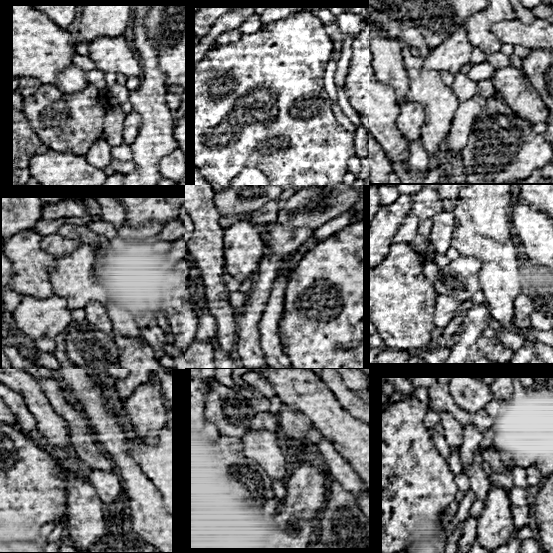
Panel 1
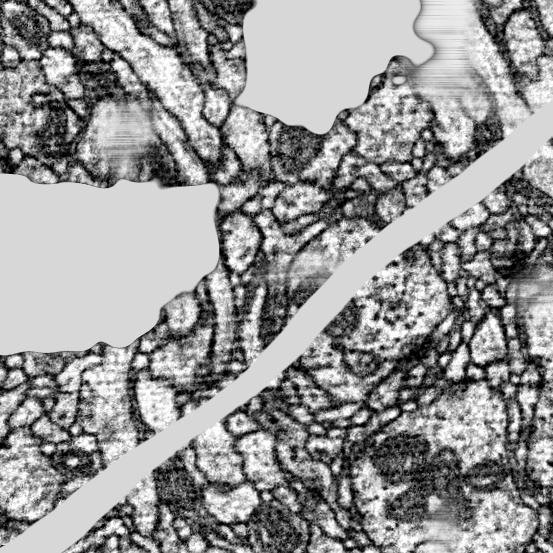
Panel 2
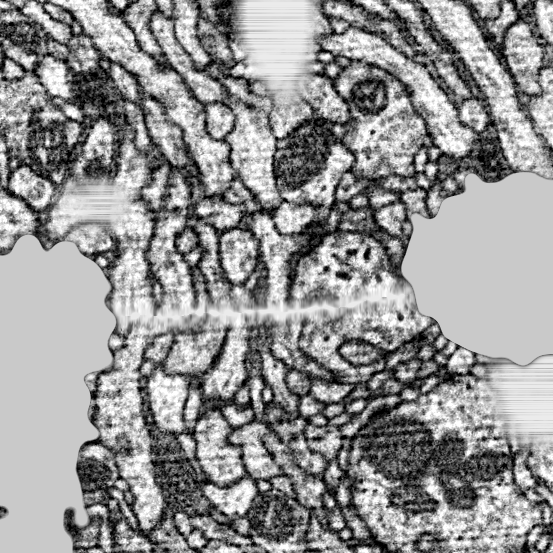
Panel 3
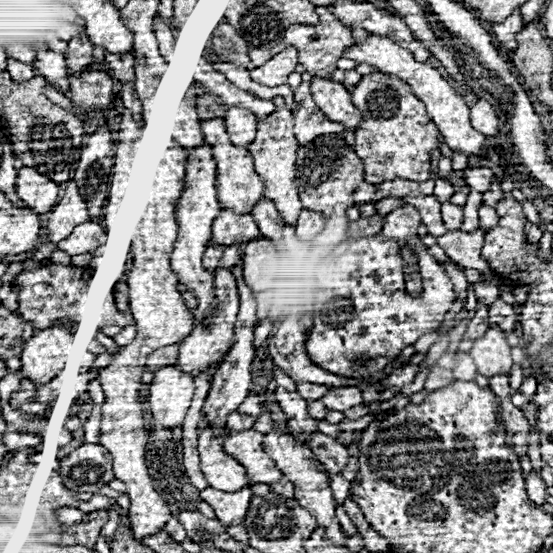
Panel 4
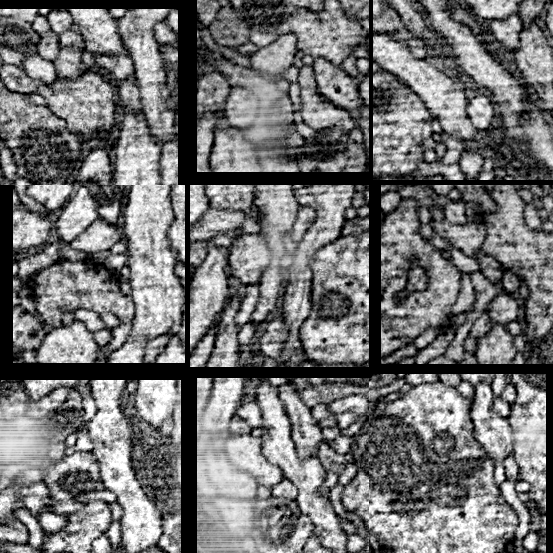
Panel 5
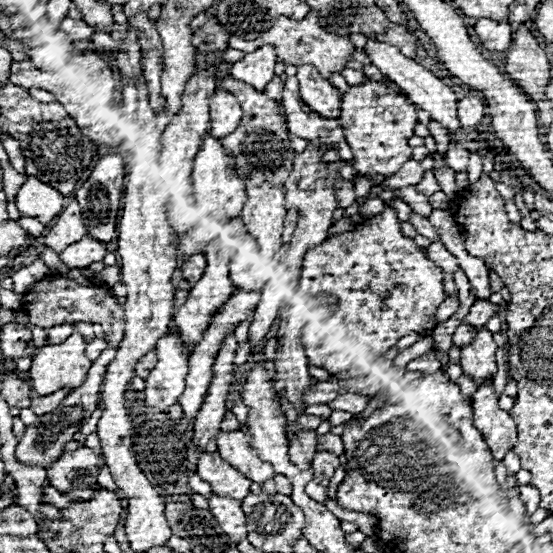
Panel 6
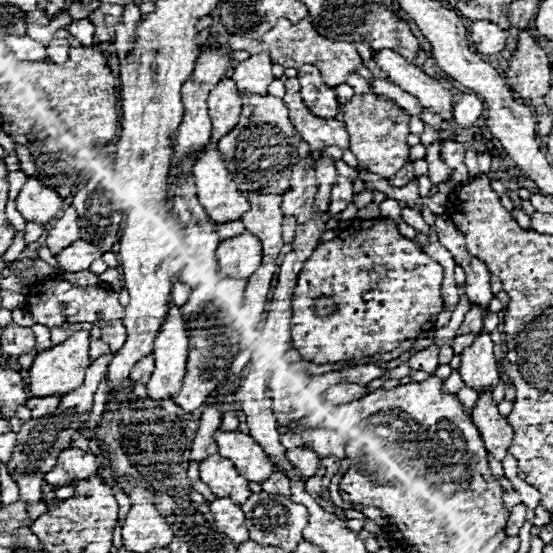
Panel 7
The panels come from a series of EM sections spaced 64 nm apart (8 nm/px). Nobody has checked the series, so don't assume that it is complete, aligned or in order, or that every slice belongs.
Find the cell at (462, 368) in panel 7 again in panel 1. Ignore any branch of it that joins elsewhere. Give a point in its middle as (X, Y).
(495, 526)

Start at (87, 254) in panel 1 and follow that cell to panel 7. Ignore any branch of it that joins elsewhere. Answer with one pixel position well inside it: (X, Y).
(249, 458)

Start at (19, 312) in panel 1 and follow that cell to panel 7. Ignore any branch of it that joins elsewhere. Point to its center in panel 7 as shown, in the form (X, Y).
(229, 516)

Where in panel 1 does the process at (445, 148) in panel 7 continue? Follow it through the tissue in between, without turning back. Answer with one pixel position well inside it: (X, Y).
(502, 389)

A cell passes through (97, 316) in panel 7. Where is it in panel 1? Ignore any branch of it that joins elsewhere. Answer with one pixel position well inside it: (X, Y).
(72, 122)

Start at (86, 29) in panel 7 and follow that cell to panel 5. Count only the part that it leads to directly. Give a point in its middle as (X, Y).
(70, 38)

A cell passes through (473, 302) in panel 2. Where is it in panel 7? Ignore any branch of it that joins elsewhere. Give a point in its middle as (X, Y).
(460, 343)

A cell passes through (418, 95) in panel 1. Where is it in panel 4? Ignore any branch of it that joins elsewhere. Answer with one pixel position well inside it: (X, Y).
(274, 149)

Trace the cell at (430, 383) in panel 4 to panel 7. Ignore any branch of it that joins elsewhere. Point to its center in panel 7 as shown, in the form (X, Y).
(426, 361)

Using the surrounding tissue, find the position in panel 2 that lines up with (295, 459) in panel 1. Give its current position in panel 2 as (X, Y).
(96, 83)

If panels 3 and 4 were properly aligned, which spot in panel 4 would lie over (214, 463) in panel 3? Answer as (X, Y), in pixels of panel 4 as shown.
(211, 465)

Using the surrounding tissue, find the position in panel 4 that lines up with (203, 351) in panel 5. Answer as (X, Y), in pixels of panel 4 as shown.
(215, 361)

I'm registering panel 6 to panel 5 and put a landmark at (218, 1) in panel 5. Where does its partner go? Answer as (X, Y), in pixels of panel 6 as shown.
(201, 8)

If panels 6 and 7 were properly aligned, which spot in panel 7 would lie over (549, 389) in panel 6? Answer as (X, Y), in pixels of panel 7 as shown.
(548, 389)

